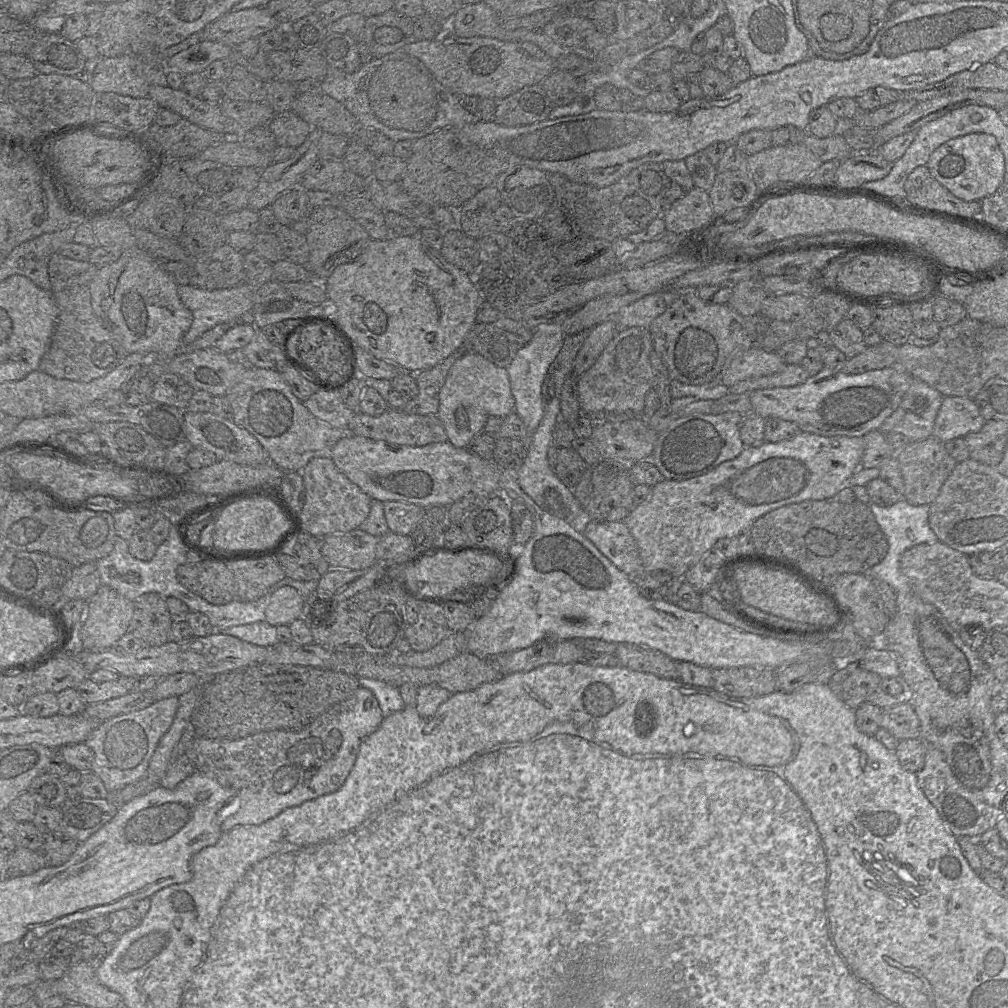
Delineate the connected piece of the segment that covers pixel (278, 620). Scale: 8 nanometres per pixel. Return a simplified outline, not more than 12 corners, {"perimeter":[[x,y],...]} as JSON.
{"perimeter":[[291,586],[270,597],[265,621],[290,625],[302,616],[305,600]]}

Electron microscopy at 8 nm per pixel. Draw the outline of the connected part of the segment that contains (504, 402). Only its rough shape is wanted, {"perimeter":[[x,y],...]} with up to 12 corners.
{"perimeter":[[476,353],[450,368],[438,417],[467,449],[514,412],[507,369]]}

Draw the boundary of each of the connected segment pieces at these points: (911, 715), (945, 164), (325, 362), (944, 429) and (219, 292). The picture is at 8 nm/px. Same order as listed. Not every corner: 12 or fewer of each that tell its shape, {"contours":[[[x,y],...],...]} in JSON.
{"contours":[[[910,702],[883,708],[881,728],[897,740],[921,737]],[[971,133],[939,146],[926,164],[967,202],[1005,181],[996,138]],[[326,324],[305,326],[300,360],[325,382],[340,382],[351,352]],[[946,396],[932,436],[945,443],[979,432],[973,399]],[[178,285],[193,321],[188,345],[222,323],[240,322],[253,307],[254,287],[205,290]]]}

